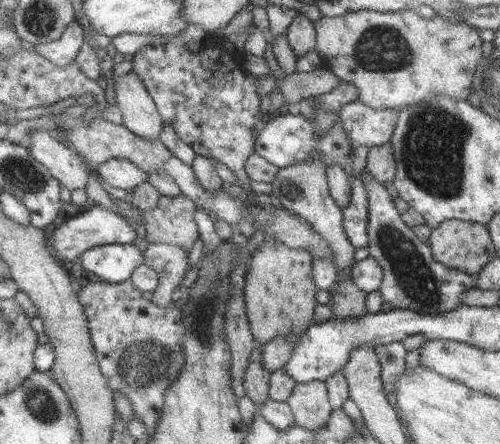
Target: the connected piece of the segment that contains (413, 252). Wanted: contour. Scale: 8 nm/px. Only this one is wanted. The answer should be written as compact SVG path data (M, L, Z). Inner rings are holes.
M367 168L360 171L358 179L363 184L368 199L368 224L366 231L368 255L373 256L373 259L377 260L382 269L382 281L378 290L381 293L381 301L389 303L390 309L405 309L415 311L415 313L421 315L445 313L445 311L451 311L451 309L461 306L461 293L467 291L467 289L477 288L477 277L475 274L449 269L435 261L428 244L419 241L410 226L403 223L384 185L379 180L376 180L368 172Z

